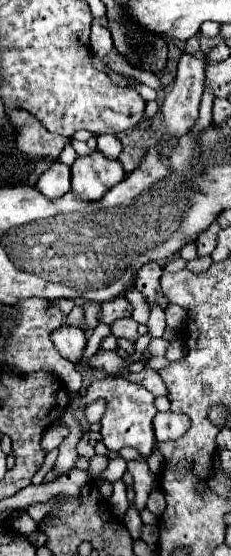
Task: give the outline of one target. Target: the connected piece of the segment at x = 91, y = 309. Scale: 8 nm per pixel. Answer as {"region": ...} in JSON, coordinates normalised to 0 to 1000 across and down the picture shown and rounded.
{"region":[[[368,543],[368,572],[377,572],[385,594],[411,590],[411,586],[429,583],[429,576],[420,576],[420,568],[429,568],[429,554],[437,554],[437,547],[420,547],[420,543]]]}

